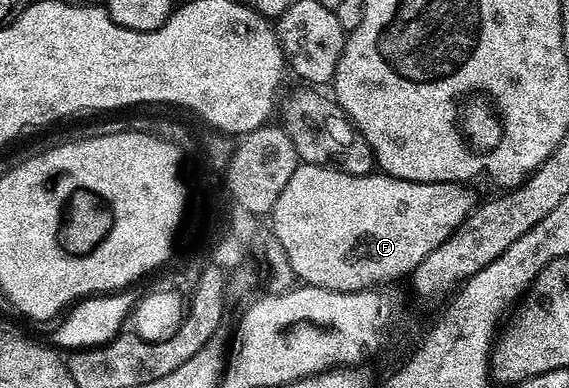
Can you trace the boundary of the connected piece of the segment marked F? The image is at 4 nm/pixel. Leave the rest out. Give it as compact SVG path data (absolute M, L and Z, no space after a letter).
M302 162L280 190L268 220L274 223L272 233L284 246L291 270L303 285L333 292L364 292L382 285L384 280L409 277L436 246L466 222L476 207L476 199L466 188L462 182L408 182L378 170L369 176L357 176Z

